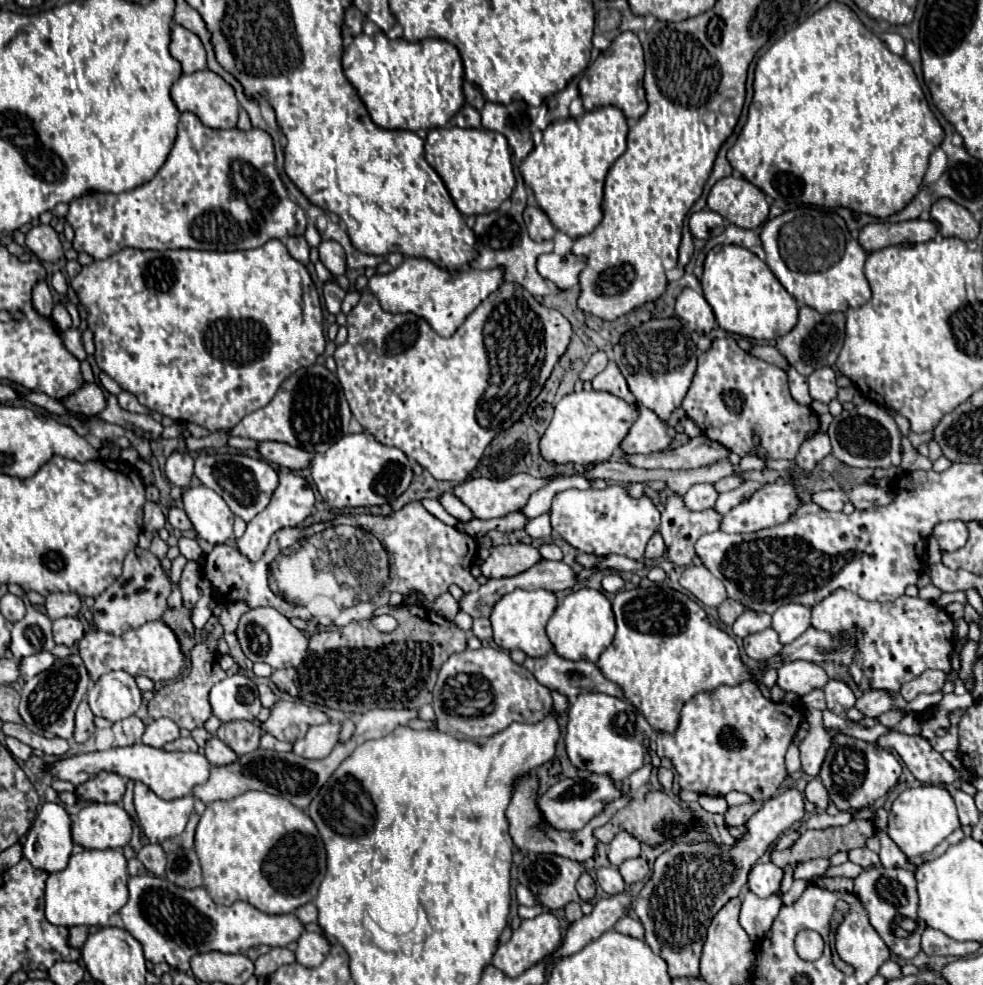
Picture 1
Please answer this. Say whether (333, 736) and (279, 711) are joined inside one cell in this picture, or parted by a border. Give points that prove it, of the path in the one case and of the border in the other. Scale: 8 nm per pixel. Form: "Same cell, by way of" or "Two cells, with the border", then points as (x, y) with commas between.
Two cells, with the border (293, 744), (304, 738), (309, 728), (330, 723), (330, 721)

